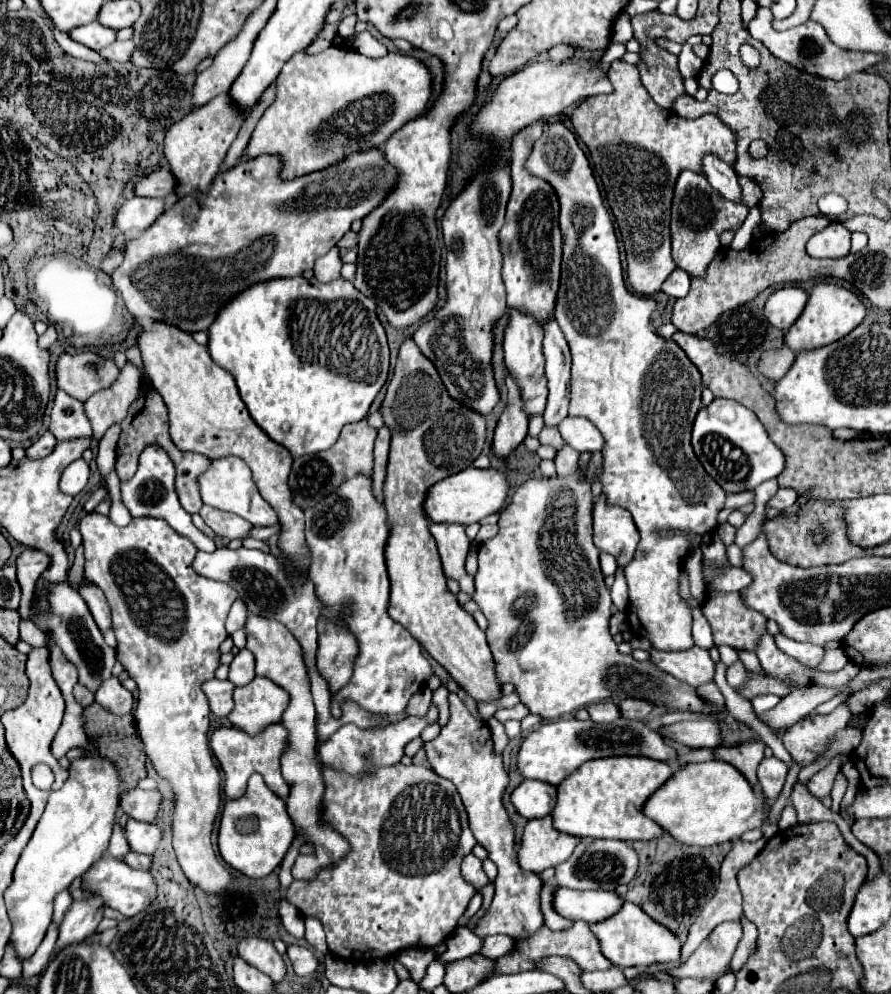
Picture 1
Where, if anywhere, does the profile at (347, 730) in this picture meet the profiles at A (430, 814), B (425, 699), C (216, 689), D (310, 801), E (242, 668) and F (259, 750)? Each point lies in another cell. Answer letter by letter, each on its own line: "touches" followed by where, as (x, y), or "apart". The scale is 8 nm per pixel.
A: touches (354, 774)
B: touches (420, 716)
C: apart
D: touches (318, 755)
E: apart
F: apart

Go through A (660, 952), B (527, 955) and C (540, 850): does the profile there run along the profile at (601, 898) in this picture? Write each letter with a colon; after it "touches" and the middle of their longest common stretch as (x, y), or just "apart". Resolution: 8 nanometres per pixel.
A: touches (609, 917)
B: touches (582, 920)
C: apart

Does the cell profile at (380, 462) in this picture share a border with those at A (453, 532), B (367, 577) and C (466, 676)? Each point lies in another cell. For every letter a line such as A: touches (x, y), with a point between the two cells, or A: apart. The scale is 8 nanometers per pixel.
A: apart
B: touches (373, 491)
C: touches (387, 461)

